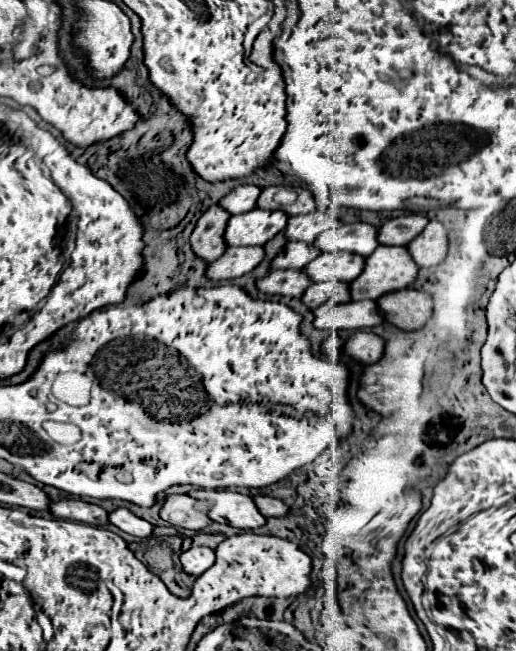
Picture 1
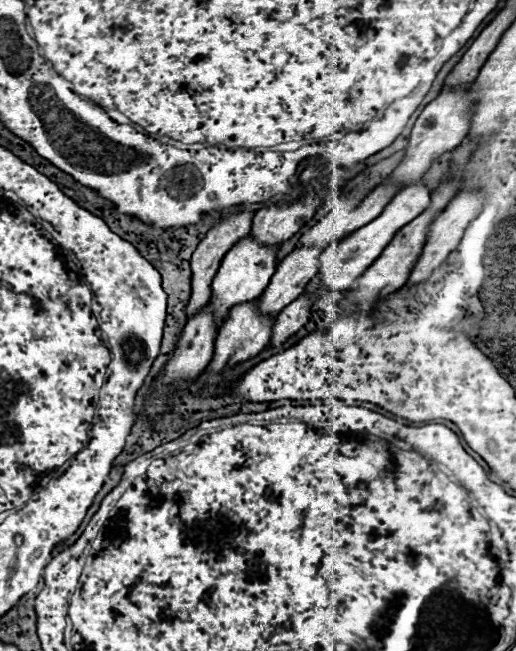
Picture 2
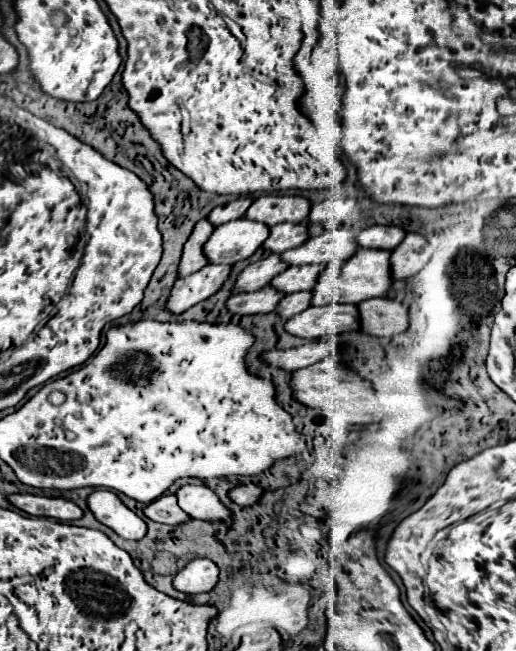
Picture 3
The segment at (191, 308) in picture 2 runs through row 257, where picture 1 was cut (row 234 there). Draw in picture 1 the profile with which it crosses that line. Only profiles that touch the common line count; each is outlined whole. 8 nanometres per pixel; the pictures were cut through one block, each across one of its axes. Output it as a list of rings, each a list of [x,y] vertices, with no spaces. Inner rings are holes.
[[[218,204],[202,214],[190,236],[192,250],[196,252],[196,256],[200,256],[206,262],[214,262],[226,252],[228,244],[224,240],[224,230],[228,220],[230,220],[230,212],[226,212]]]

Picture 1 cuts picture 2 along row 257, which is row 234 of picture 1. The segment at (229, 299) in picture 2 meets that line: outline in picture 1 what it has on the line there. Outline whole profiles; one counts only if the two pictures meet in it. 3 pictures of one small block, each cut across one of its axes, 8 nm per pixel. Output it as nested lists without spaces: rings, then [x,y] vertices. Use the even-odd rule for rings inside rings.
[[[254,208],[250,212],[232,216],[228,220],[224,238],[228,240],[228,246],[266,244],[286,228],[286,222],[288,222],[288,214],[284,212]]]

